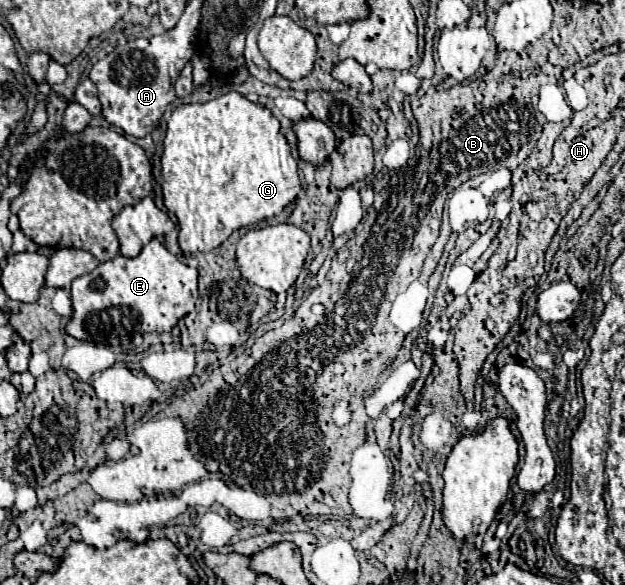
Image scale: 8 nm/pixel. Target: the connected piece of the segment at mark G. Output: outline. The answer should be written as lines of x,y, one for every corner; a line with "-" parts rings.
229,91
207,103
179,105
167,121
161,165
163,203
167,211
177,215
179,245
187,253
211,251
239,227
255,225
279,215
301,191
297,161
281,133
279,121
267,107
251,103
237,91

